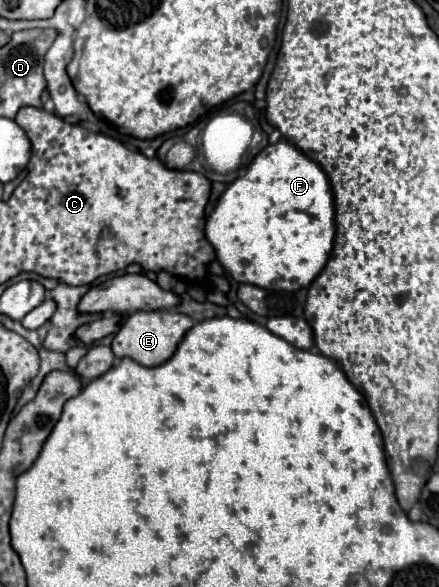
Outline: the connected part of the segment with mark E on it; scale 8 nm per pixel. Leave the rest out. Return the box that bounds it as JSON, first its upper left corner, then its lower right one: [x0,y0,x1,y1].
[112,310,194,368]

